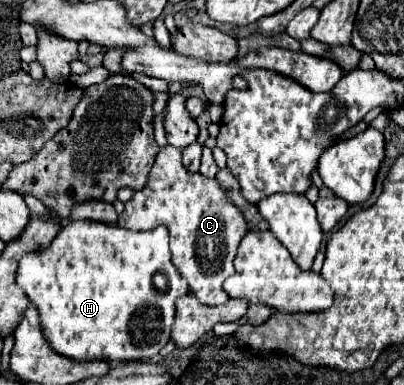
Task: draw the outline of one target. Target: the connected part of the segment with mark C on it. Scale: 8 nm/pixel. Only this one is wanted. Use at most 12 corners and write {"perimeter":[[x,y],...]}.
{"perimeter":[[158,152],[120,228],[170,230],[172,262],[206,306],[246,236],[216,180]]}

